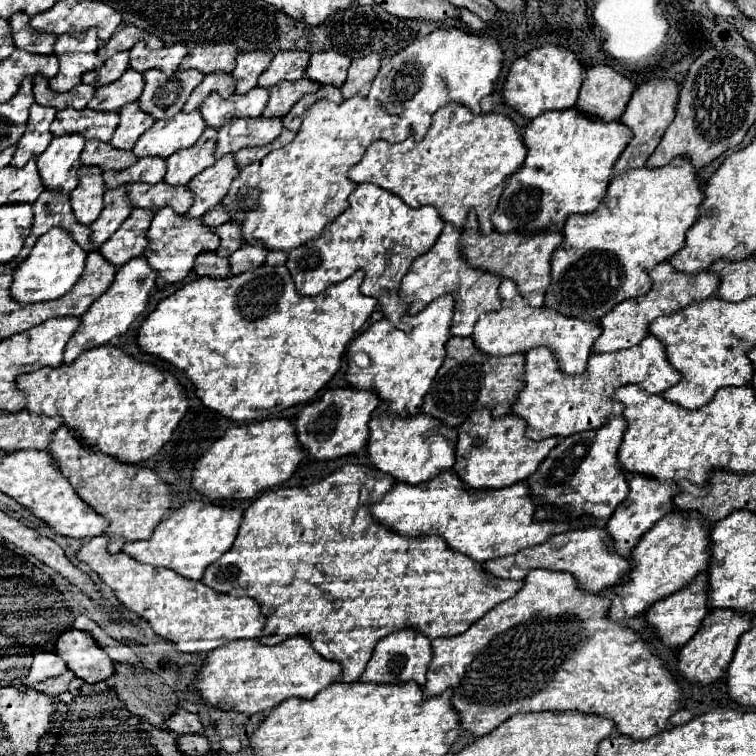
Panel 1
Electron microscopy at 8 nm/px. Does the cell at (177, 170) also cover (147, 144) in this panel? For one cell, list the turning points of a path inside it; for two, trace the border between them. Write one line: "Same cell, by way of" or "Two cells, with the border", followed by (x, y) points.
Two cells, with the border (165, 158), (171, 158), (176, 151), (187, 150), (188, 147), (195, 146), (196, 141), (204, 134), (207, 127)

